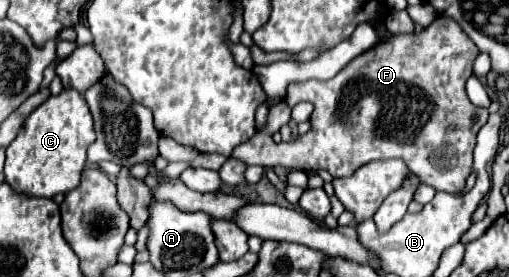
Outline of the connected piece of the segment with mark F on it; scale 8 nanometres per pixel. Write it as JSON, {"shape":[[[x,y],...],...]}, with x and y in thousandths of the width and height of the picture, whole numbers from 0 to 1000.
{"shape":[[[870,58],[819,123],[760,123],[756,152],[697,206],[654,289],[603,289],[595,303],[568,310],[560,347],[568,383],[580,383],[591,361],[619,383],[607,433],[611,469],[603,484],[564,527],[540,527],[536,542],[493,542],[493,505],[485,505],[481,520],[470,520],[470,534],[458,534],[450,570],[517,606],[548,592],[572,614],[642,614],[658,643],[690,635],[705,599],[729,578],[788,570],[804,621],[819,628],[831,664],[882,700],[902,700],[925,628],[933,491],[957,440],[957,397],[929,383],[914,339],[914,296],[929,267],[925,231],[937,195],[937,166],[921,144],[921,130],[914,130],[906,94]]]}

